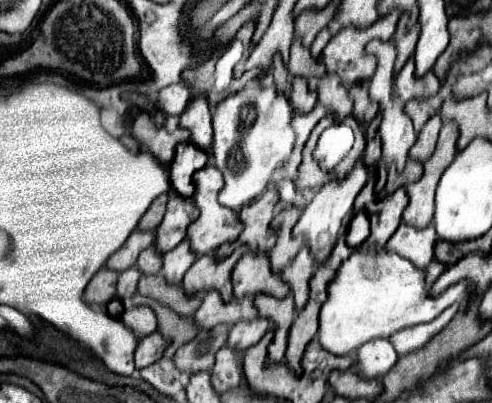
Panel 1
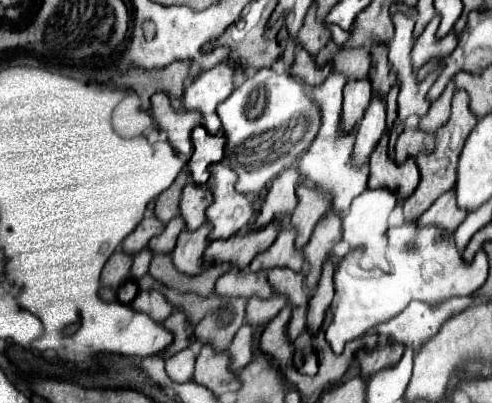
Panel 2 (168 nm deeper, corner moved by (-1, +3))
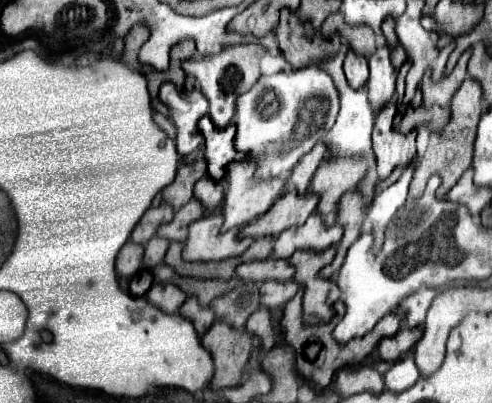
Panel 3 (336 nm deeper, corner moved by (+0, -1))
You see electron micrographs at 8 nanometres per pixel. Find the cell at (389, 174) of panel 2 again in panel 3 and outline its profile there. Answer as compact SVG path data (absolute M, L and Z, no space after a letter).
M391 101L375 119L373 153L377 161L379 181L387 179L397 167L409 167L417 157L417 151L415 151L417 131L411 131L409 135L397 133L393 129L395 115L397 115L395 103Z

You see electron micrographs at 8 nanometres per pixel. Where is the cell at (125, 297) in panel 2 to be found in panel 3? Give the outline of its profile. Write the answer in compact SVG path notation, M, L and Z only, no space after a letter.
M143 267L143 269L131 279L131 283L129 283L129 293L131 293L133 297L143 297L143 295L149 291L151 283L153 283L151 271Z

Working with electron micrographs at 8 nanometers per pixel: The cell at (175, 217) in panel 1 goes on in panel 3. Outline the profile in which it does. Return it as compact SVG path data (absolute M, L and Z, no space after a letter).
M201 177L195 183L193 189L193 199L197 199L205 207L205 217L209 217L223 201L223 187L215 181L209 181L209 177Z

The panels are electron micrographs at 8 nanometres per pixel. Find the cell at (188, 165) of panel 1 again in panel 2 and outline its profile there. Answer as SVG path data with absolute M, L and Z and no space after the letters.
M198 125L192 133L192 141L194 141L194 153L188 167L190 167L192 179L198 185L204 185L210 179L208 167L212 163L218 163L224 157L226 137L222 137L222 133L210 135L206 133L206 129L202 129L202 125Z

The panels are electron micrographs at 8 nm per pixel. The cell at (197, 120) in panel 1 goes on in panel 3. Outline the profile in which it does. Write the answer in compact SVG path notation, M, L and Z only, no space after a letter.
M237 45L237 47L227 47L219 55L205 57L199 61L193 59L193 61L183 63L185 75L193 77L197 81L197 87L201 89L201 93L207 97L209 117L211 117L215 127L223 129L231 123L233 109L235 109L235 97L249 91L255 85L257 77L261 75L259 59L263 53L265 53L265 49L261 45Z

